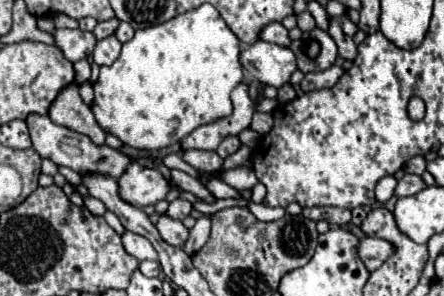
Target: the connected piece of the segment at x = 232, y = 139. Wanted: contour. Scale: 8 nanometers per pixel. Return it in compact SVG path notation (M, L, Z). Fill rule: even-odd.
M228 136L228 138L224 138L224 140L220 142L220 146L216 148L216 152L218 152L220 158L226 158L226 156L230 156L232 152L236 152L238 146L240 146L240 140L238 140L236 136Z

